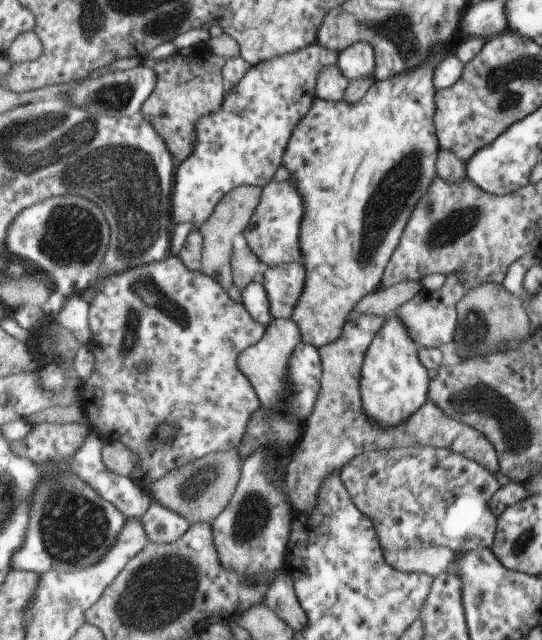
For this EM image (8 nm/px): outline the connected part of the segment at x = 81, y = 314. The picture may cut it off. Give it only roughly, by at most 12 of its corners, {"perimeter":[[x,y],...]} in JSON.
{"perimeter":[[66,296],[57,321],[82,345],[89,345],[88,304]]}

